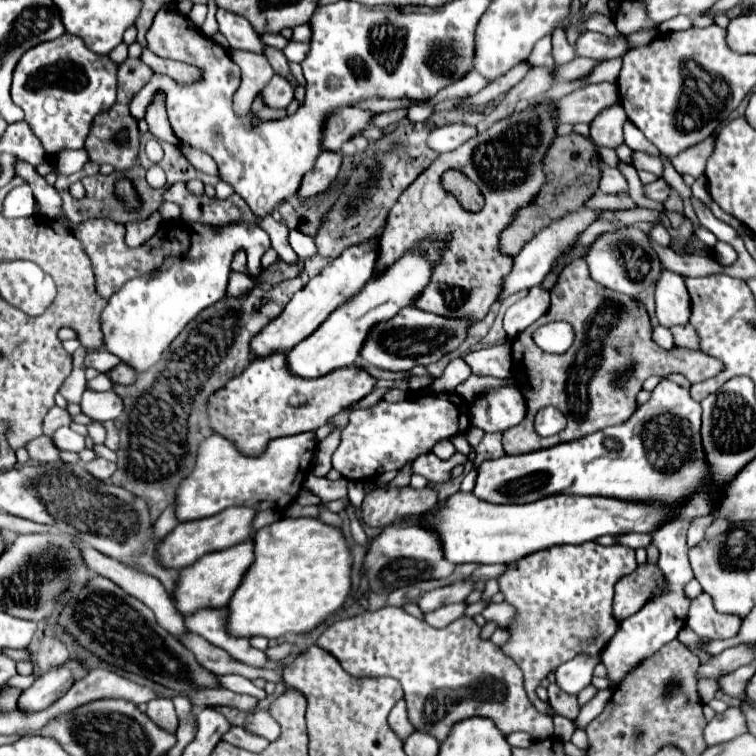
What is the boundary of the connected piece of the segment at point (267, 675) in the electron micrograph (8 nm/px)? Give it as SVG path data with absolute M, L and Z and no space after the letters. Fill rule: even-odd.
M181 633L181 635L177 635L177 639L181 639L181 643L185 643L185 647L189 647L189 651L193 651L197 663L201 663L211 673L217 673L217 675L237 673L237 675L243 675L247 679L263 677L265 681L273 681L273 683L281 681L281 675L277 671L273 671L273 669L259 669L259 667L249 667L249 665L237 663L223 649L209 645L199 635Z

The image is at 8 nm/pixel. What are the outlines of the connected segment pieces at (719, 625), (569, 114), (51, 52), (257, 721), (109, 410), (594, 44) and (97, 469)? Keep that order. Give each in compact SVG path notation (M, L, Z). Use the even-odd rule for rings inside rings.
M701 593L691 601L685 625L705 639L731 639L739 633L741 619L737 615L717 613L711 597Z
M615 83L587 85L557 101L559 123L591 123L603 109L619 103Z
M69 33L25 51L13 71L11 99L25 111L25 121L51 159L65 149L83 149L95 115L111 109L115 95L117 63L107 55L93 53L79 37Z
M249 711L247 717L245 717L243 727L249 727L249 731L253 731L255 735L261 735L269 743L275 741L279 737L279 733L281 733L277 721L273 721L267 711Z
M85 389L81 397L81 411L86 416L95 421L109 421L109 419L117 419L123 411L123 403L121 397L109 389L109 391L91 391Z
M583 33L577 39L575 51L581 57L589 57L589 59L597 59L597 61L609 61L609 59L617 59L617 57L625 57L625 53L633 49L627 43L627 37L607 37L603 33Z
M97 457L97 459L89 461L89 463L85 465L85 469L87 469L91 475L95 475L97 479L103 479L103 481L107 481L107 479L111 479L113 471L117 469L117 465L115 465L115 463L111 463L111 461L107 461L107 459L101 459L101 457Z

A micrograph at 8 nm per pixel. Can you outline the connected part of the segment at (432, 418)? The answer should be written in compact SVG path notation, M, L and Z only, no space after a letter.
M427 393L401 403L379 401L367 409L353 409L349 425L341 433L341 443L333 453L333 467L353 481L379 477L385 471L401 469L415 457L429 453L441 439L465 433L470 426L469 404L457 405L447 393Z

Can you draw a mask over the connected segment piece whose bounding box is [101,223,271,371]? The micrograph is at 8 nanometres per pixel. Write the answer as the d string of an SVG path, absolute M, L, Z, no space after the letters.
M257 223L223 225L217 229L211 225L189 225L189 231L191 247L185 255L165 259L151 275L141 275L125 283L125 287L109 297L101 313L105 349L137 371L155 365L183 327L225 295L231 261L239 249L246 253L250 277L257 279L263 271L261 257L271 247L269 235Z

